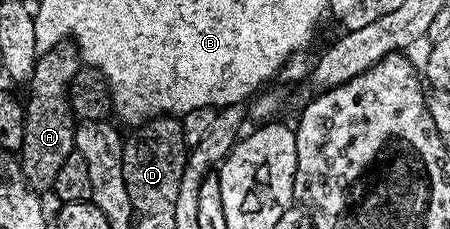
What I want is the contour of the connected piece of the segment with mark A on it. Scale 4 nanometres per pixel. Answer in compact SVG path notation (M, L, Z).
M70 41L57 43L35 58L34 69L28 80L30 96L25 96L24 99L26 124L20 152L24 181L28 181L33 191L53 192L56 173L60 170L60 165L64 165L64 157L74 152L76 120L70 108L70 82L79 70L78 48Z

